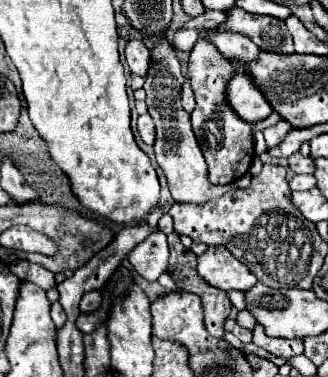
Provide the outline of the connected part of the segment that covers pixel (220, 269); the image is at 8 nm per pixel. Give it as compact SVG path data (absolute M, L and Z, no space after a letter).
M210 246L198 256L198 274L212 286L228 290L250 290L258 280L256 276L224 246Z

